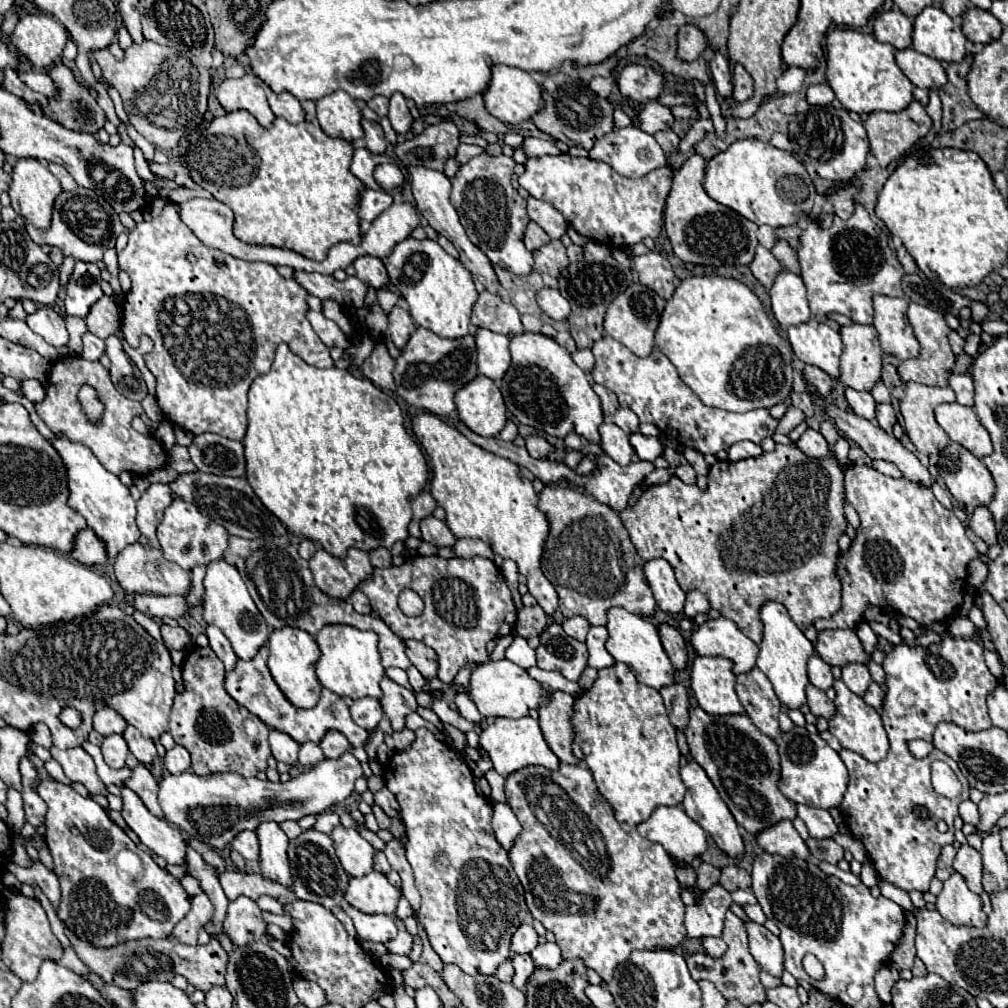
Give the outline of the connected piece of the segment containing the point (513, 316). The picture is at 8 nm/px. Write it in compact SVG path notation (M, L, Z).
M487 290L479 294L479 300L473 306L471 324L475 328L487 328L491 332L505 334L509 338L525 332L515 306L507 304L501 296L487 294Z

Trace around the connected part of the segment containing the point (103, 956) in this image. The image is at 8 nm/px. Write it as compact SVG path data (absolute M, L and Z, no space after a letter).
M65 928L67 938L71 940L73 950L77 952L79 960L97 976L101 976L107 984L125 988L125 990L135 990L143 982L151 980L161 980L161 982L171 982L177 974L185 976L189 984L193 984L201 992L209 992L213 986L223 986L225 984L225 968L227 968L227 952L221 948L217 940L211 940L207 946L187 946L181 942L175 942L171 938L165 940L153 940L153 938L143 938L143 940L127 940L111 948L97 948L89 944L87 940L77 938L69 928Z

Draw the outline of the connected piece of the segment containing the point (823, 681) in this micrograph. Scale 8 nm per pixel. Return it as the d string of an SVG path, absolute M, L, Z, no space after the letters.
M813 654L809 658L809 664L807 664L807 672L809 672L809 680L813 686L817 686L819 690L829 690L833 686L833 674L831 674L831 666L819 656L819 654Z

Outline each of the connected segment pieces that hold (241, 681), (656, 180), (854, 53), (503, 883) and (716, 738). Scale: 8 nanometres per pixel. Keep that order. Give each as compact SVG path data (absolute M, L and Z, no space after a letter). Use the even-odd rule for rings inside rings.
M263 646L263 650L259 650L259 654L255 658L251 658L249 662L243 662L239 660L235 670L233 672L227 672L225 676L225 690L227 694L239 702L241 706L245 706L251 714L255 714L259 720L263 720L269 728L275 728L275 730L281 730L285 734L289 734L297 744L303 744L303 742L315 742L319 744L321 740L321 750L327 758L339 758L343 756L345 752L349 752L349 746L347 746L347 740L351 744L351 748L363 748L369 740L369 732L351 724L351 716L345 708L345 716L331 716L333 712L333 706L323 698L315 708L309 708L309 710L299 710L297 706L293 706L287 696L279 690L279 686L275 684L269 668L267 668L267 646ZM329 730L337 730L337 732L331 732L327 734ZM341 734L345 734L345 738Z
M569 154L531 158L525 162L525 172L519 176L519 184L533 198L553 204L567 218L569 226L575 228L581 236L595 242L603 242L609 248L629 248L637 242L643 242L645 238L657 238L661 234L663 208L665 208L667 194L671 190L671 182L673 182L673 170L669 166L657 168L643 178L627 178L617 174L605 162L591 160L591 158L573 158Z
M835 28L827 36L827 82L837 100L851 112L901 112L913 102L913 88L895 64L895 48L851 28Z
M419 728L417 740L409 750L397 752L383 768L383 778L401 806L405 824L405 854L415 874L415 886L421 894L417 920L425 928L433 950L443 964L455 964L465 974L495 974L497 966L509 958L513 932L529 916L525 890L509 862L507 852L495 842L491 828L493 806L477 794L471 768L461 754L439 742L429 730Z
M693 708L685 736L695 762L707 772L735 822L751 836L797 816L797 806L777 786L781 778L777 744L761 734L749 716L711 716L701 708Z

